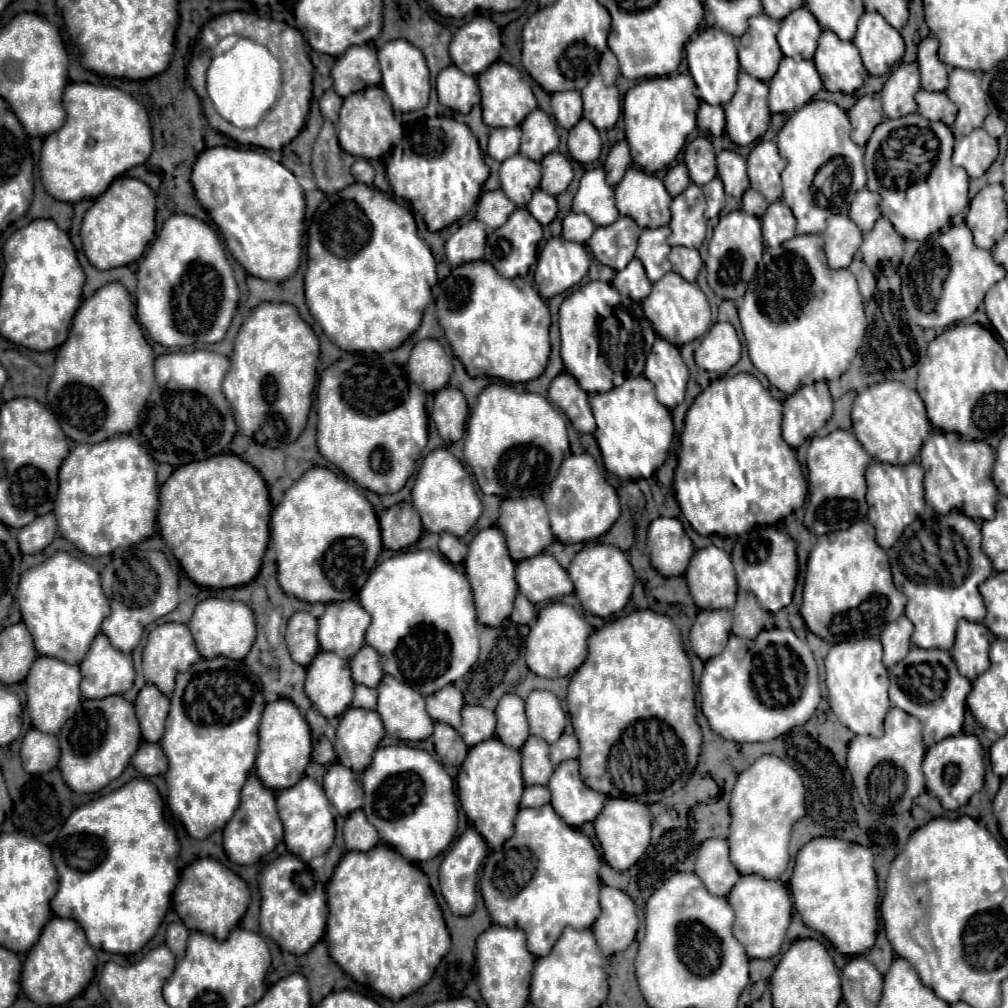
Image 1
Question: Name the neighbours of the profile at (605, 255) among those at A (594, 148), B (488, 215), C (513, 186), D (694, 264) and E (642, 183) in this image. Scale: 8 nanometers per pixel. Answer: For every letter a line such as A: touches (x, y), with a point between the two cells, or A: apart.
A: apart
B: apart
C: apart
D: apart
E: touches (632, 219)

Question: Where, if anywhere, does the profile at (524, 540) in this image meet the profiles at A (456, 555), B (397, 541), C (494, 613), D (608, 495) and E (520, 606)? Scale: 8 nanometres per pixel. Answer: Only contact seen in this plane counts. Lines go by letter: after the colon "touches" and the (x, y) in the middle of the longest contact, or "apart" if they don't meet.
A: apart
B: apart
C: touches (505, 542)
D: touches (550, 525)
E: apart

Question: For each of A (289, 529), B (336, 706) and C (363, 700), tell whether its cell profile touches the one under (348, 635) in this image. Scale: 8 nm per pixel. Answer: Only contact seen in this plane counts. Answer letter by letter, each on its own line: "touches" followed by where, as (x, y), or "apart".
A: touches (340, 600)
B: touches (335, 654)
C: apart

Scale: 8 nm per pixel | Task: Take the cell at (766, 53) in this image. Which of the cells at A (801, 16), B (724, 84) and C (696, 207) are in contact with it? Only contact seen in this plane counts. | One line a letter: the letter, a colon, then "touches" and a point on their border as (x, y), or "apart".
A: touches (777, 41)
B: touches (737, 55)
C: apart

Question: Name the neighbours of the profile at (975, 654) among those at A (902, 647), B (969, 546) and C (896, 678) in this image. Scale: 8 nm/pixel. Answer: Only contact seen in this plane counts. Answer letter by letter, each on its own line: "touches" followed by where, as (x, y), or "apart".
A: apart
B: touches (956, 629)
C: touches (958, 670)

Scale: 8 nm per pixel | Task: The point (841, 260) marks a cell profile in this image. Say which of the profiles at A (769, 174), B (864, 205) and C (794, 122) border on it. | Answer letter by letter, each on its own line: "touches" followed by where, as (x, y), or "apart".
A: apart
B: touches (854, 223)
C: touches (831, 215)

